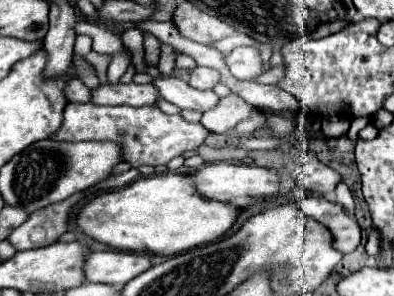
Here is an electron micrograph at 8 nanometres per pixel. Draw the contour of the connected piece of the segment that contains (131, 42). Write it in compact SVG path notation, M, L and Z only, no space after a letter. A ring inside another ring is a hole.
M127 29L121 35L127 49L133 53L133 67L137 73L145 73L145 61L143 61L143 33L139 29Z

